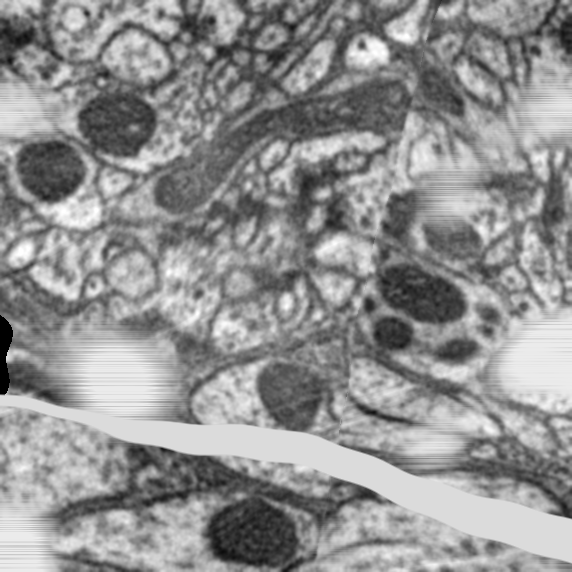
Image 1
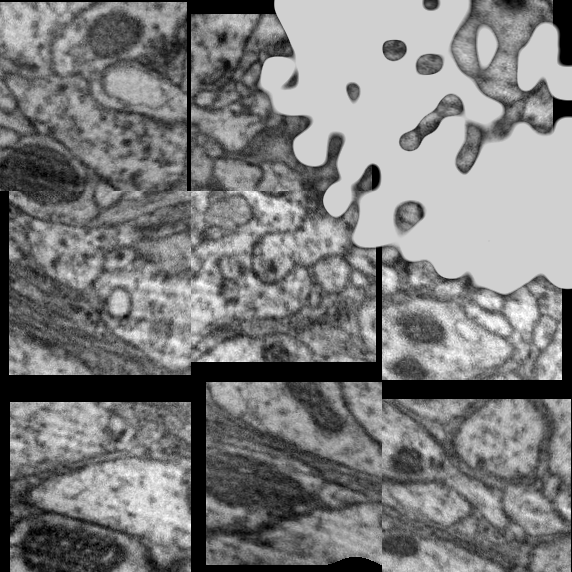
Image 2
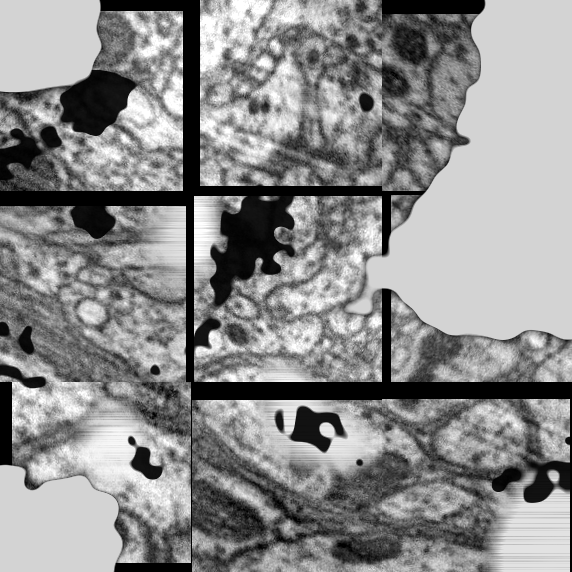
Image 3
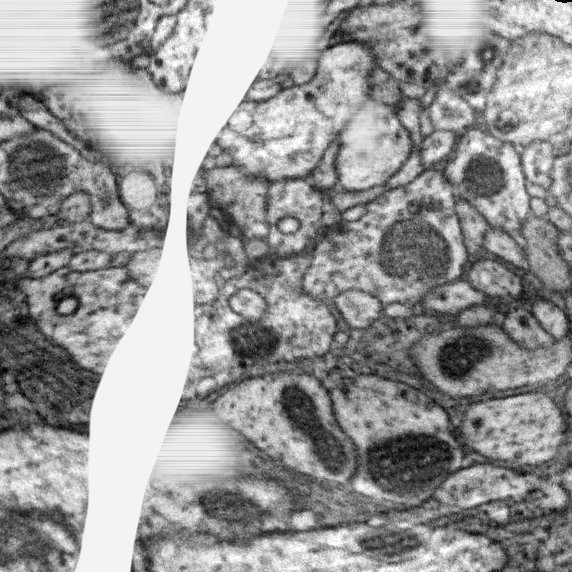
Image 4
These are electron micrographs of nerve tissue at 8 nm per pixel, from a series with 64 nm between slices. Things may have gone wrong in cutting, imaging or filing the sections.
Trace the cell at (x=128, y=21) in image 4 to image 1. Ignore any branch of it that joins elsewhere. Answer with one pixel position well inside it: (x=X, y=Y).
(x=81, y=20)

